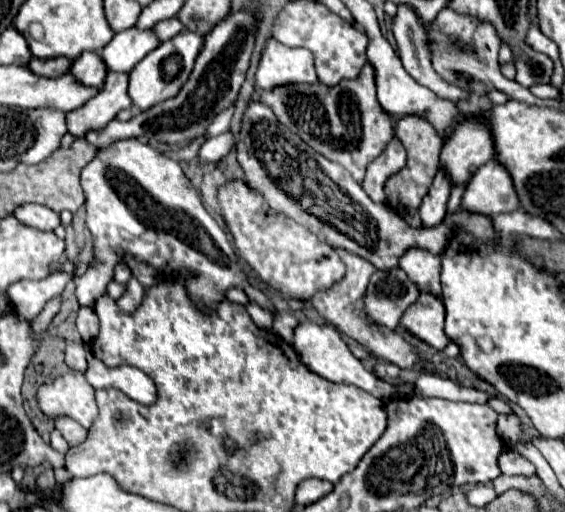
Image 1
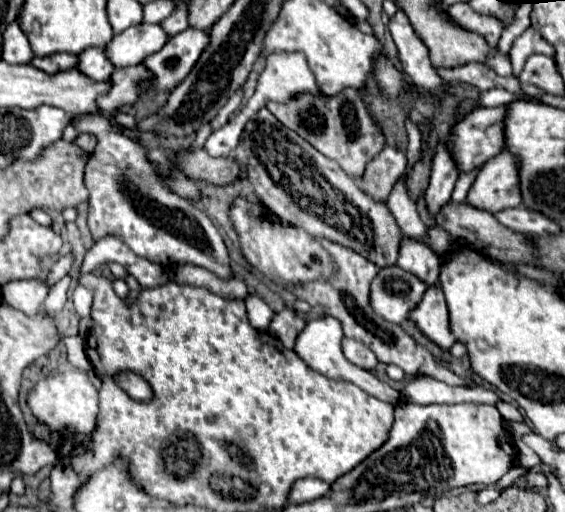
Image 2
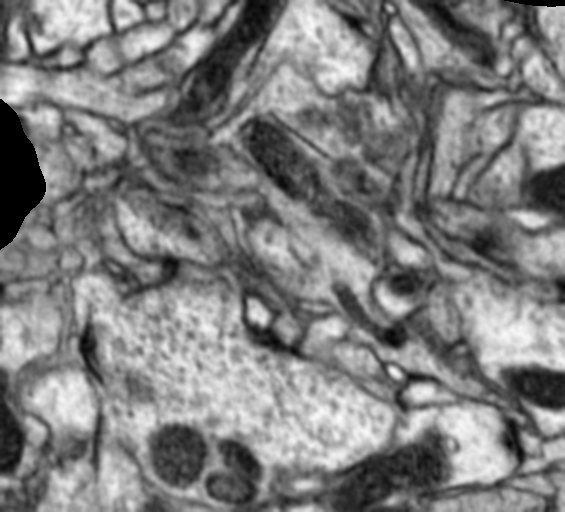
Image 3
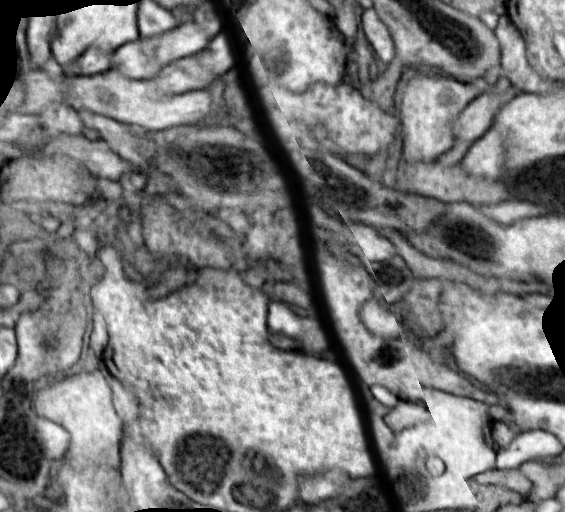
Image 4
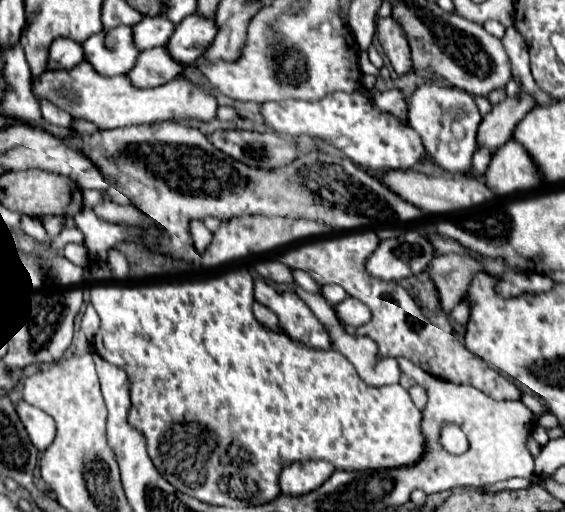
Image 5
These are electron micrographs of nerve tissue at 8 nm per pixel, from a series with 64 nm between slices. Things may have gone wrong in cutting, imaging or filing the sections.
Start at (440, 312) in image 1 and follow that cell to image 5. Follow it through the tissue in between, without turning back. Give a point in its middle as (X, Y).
(455, 273)

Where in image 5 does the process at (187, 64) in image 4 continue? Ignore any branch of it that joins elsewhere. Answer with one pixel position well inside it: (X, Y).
(154, 67)

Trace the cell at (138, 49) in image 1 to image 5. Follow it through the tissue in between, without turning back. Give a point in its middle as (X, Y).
(151, 32)

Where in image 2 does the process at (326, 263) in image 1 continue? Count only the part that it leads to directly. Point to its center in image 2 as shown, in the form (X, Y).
(286, 254)

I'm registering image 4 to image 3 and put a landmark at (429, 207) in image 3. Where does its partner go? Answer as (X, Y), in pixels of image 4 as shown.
(397, 203)

